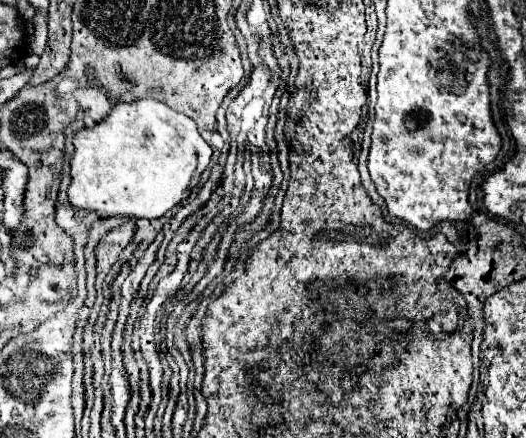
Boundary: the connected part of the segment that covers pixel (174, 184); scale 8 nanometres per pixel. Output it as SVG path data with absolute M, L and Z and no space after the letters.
M145 98L137 102L119 102L105 120L93 128L77 132L75 152L71 156L71 186L69 202L75 208L91 210L101 218L127 216L127 218L161 218L173 206L181 204L197 188L203 170L211 160L211 146L199 134L195 122L181 112L175 112L167 104Z

